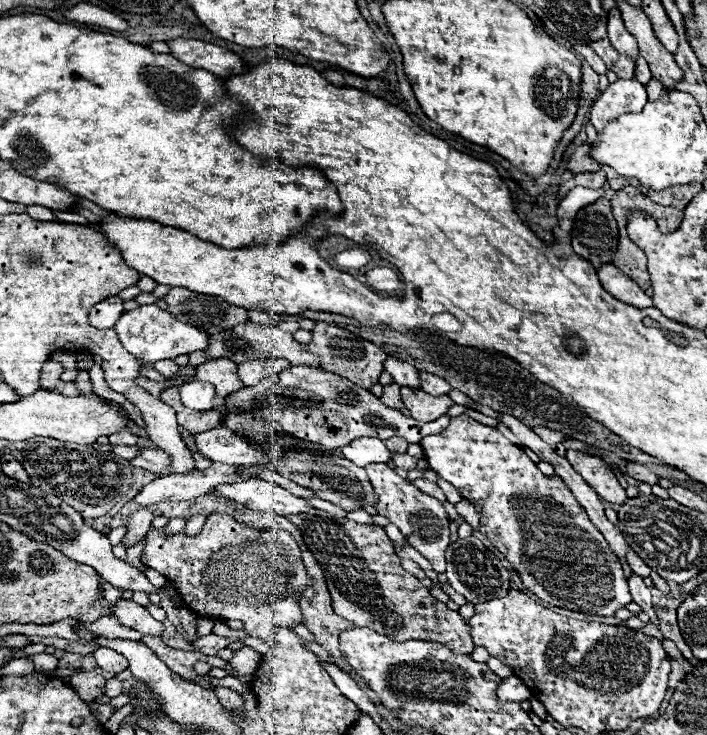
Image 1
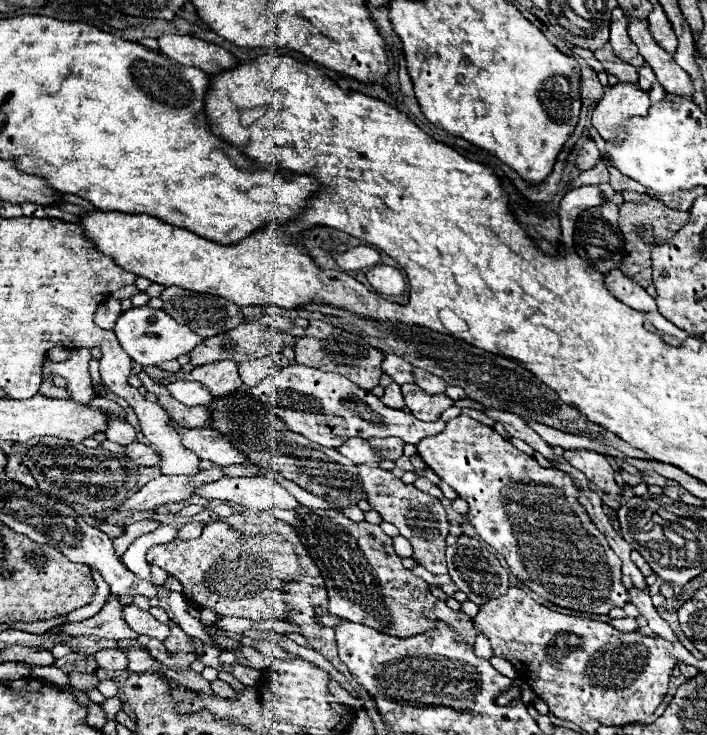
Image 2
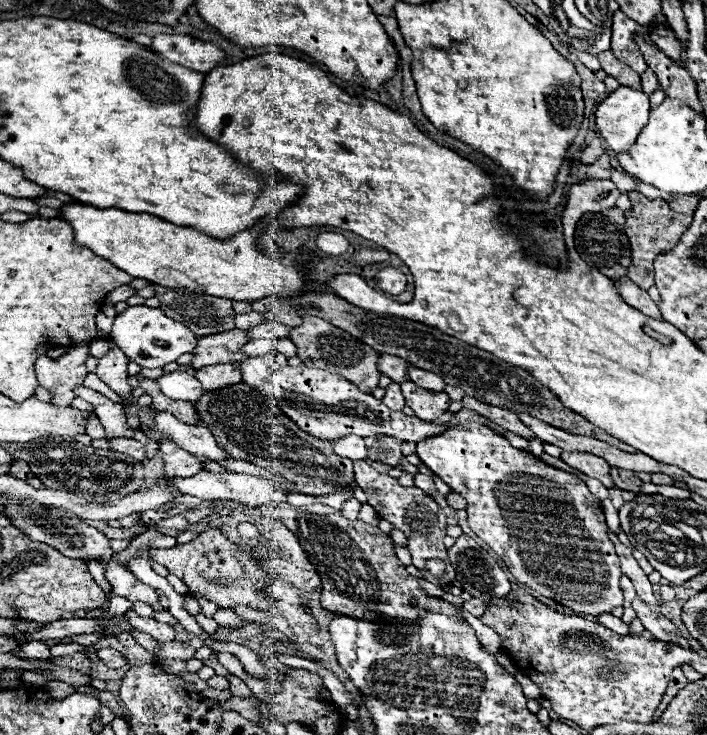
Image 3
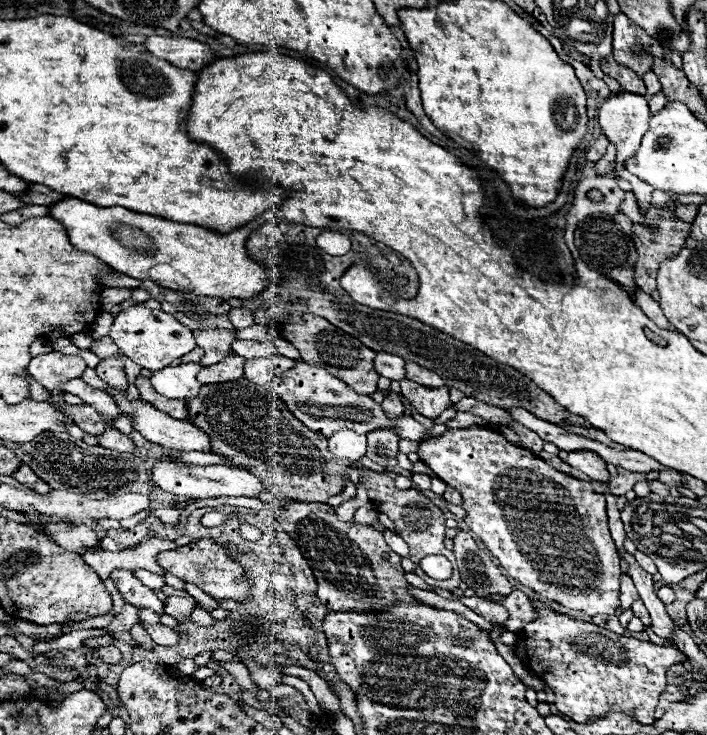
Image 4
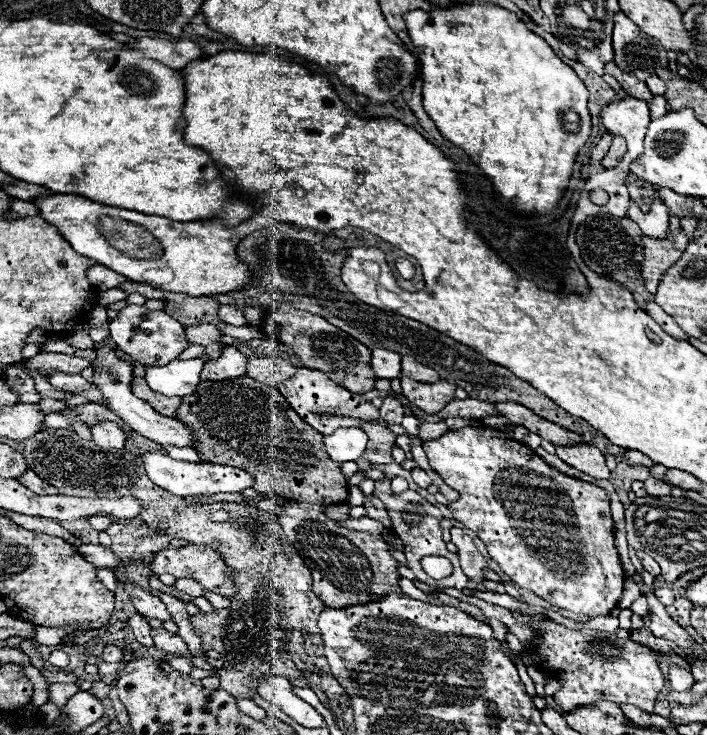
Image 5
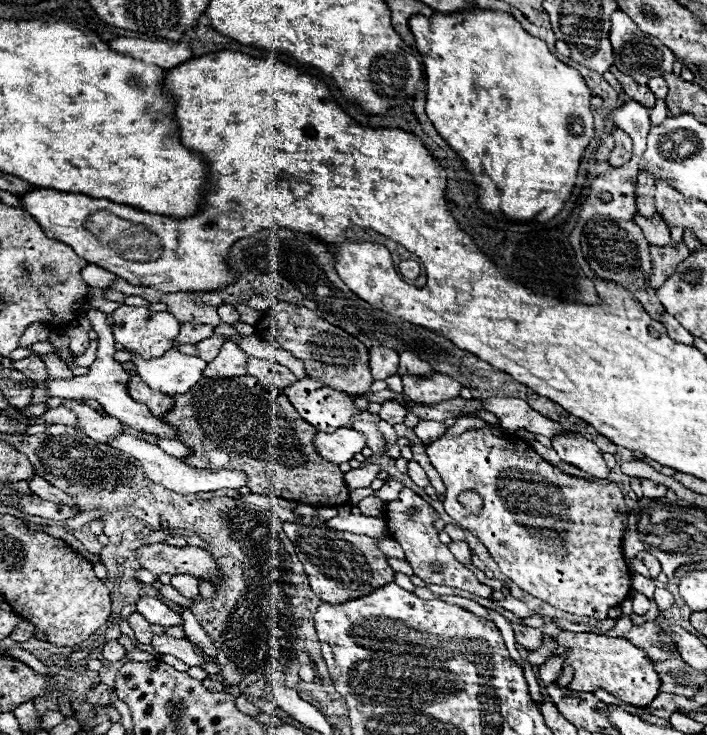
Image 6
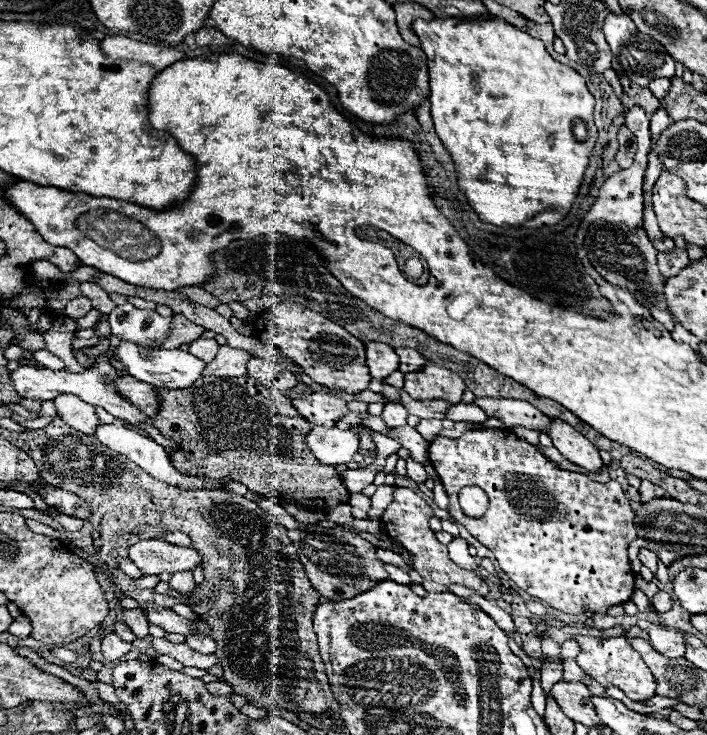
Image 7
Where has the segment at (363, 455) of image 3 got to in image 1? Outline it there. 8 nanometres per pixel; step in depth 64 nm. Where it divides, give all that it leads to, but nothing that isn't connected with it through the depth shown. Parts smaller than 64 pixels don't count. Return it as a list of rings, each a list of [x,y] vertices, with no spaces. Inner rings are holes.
[[[356,438],[352,440],[352,444],[344,446],[340,452],[344,458],[352,460],[360,468],[368,464],[382,464],[382,462],[392,460],[390,450],[378,438]]]

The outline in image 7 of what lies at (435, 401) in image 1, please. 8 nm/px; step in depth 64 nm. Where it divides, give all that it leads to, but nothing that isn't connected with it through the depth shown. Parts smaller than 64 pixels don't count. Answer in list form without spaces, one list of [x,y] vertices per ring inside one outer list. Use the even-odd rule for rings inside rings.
[[[428,362],[422,370],[404,376],[404,390],[414,400],[448,400],[458,404],[464,394],[464,380],[446,368]]]

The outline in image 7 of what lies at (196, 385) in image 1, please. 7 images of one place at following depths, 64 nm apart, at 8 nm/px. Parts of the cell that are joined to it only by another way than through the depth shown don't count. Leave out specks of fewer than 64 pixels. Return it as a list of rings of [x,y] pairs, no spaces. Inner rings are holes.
[[[120,342],[120,346],[114,350],[114,354],[118,356],[118,362],[122,362],[126,366],[126,372],[130,376],[134,376],[136,380],[146,382],[154,388],[168,388],[168,390],[184,390],[184,388],[192,386],[202,376],[202,370],[206,366],[202,360],[198,360],[190,352],[182,352],[178,348],[176,350],[160,348],[160,350],[154,350],[150,354],[144,354],[140,346],[136,348],[136,344]]]

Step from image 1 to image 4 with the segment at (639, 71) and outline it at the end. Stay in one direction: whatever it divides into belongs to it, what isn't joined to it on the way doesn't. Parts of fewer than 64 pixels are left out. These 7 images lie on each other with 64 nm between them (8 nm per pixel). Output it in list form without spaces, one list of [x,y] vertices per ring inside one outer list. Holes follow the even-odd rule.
[[[646,72],[646,74],[642,76],[642,80],[644,80],[644,84],[646,84],[646,94],[648,94],[648,96],[652,96],[652,94],[656,94],[656,92],[662,90],[658,78],[656,78],[652,72]]]

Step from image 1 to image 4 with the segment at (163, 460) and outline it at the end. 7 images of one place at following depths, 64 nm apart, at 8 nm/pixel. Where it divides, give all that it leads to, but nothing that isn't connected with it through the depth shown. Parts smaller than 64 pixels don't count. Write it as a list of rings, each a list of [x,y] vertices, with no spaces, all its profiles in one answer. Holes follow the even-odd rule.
[[[106,430],[102,436],[98,436],[98,442],[102,448],[110,448],[116,452],[128,452],[128,454],[134,454],[134,448],[136,448],[134,442],[120,430]]]

